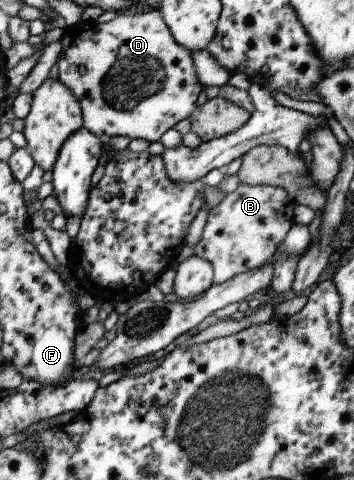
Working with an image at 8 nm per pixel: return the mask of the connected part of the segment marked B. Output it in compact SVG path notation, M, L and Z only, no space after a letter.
M241 183L235 192L226 195L221 204L217 204L210 210L201 242L195 248L195 256L213 264L214 284L229 282L235 276L247 274L247 272L271 262L276 254L277 247L283 242L287 231L292 227L289 224L291 216L293 216L293 202L287 200L285 189L265 184L249 185Z

